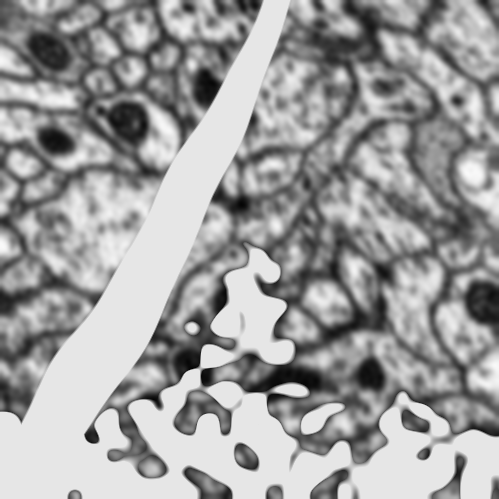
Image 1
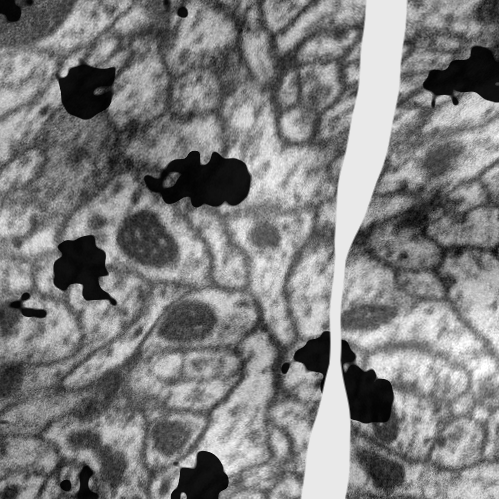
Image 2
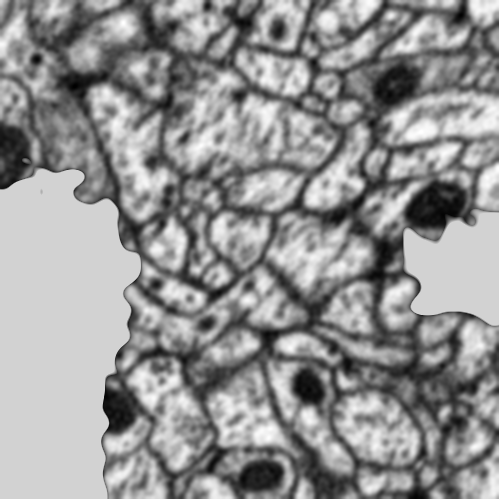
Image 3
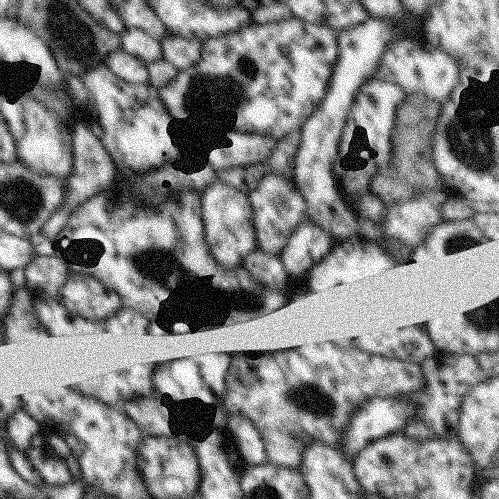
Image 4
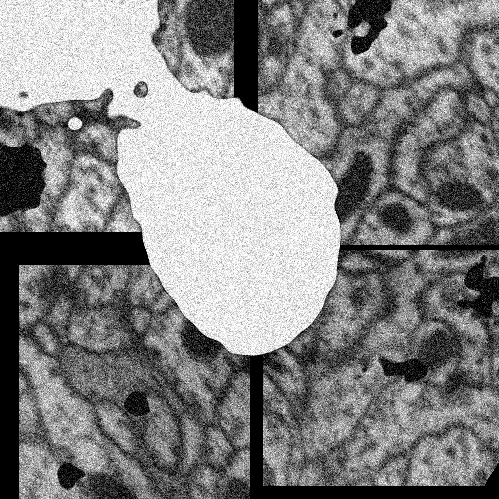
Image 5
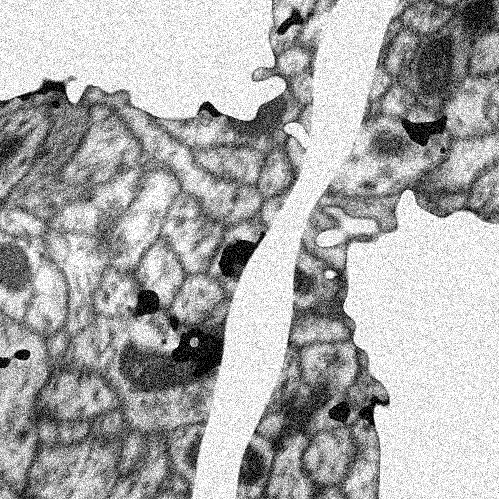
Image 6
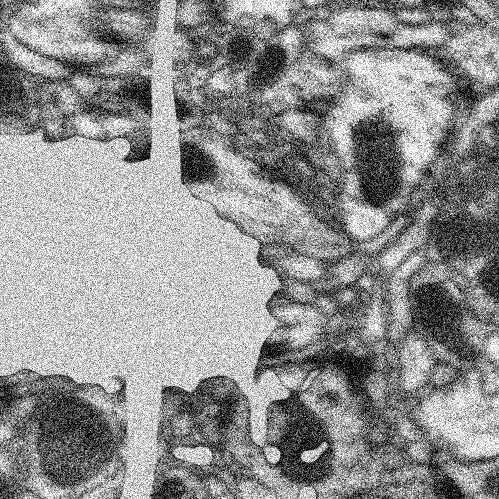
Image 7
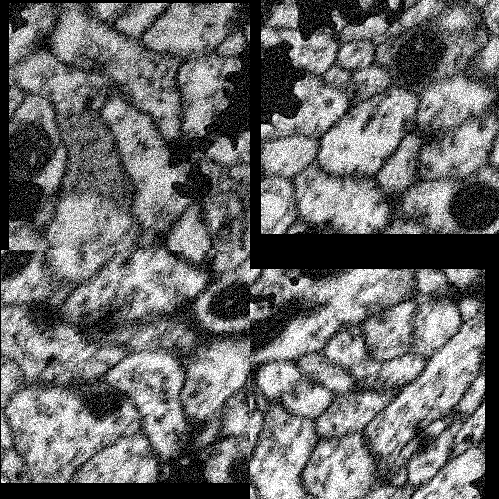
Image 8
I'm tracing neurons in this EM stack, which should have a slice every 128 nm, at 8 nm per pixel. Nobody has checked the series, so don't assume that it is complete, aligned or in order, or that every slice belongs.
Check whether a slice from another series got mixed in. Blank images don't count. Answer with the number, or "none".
7

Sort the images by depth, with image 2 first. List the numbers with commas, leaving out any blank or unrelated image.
2, 5, 1, 6, 4, 8, 3

